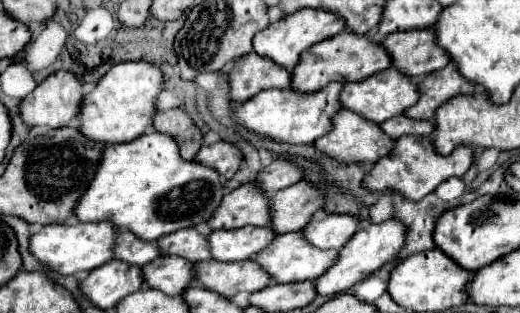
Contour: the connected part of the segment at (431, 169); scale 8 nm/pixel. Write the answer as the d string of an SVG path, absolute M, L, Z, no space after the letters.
M402 137L396 141L394 149L382 157L378 163L374 163L372 171L364 177L362 185L372 193L384 193L394 191L410 201L418 201L432 193L440 183L444 183L450 177L462 177L470 165L474 163L474 149L472 147L456 147L450 155L442 157L434 151L434 145L430 139L418 139L418 137Z

